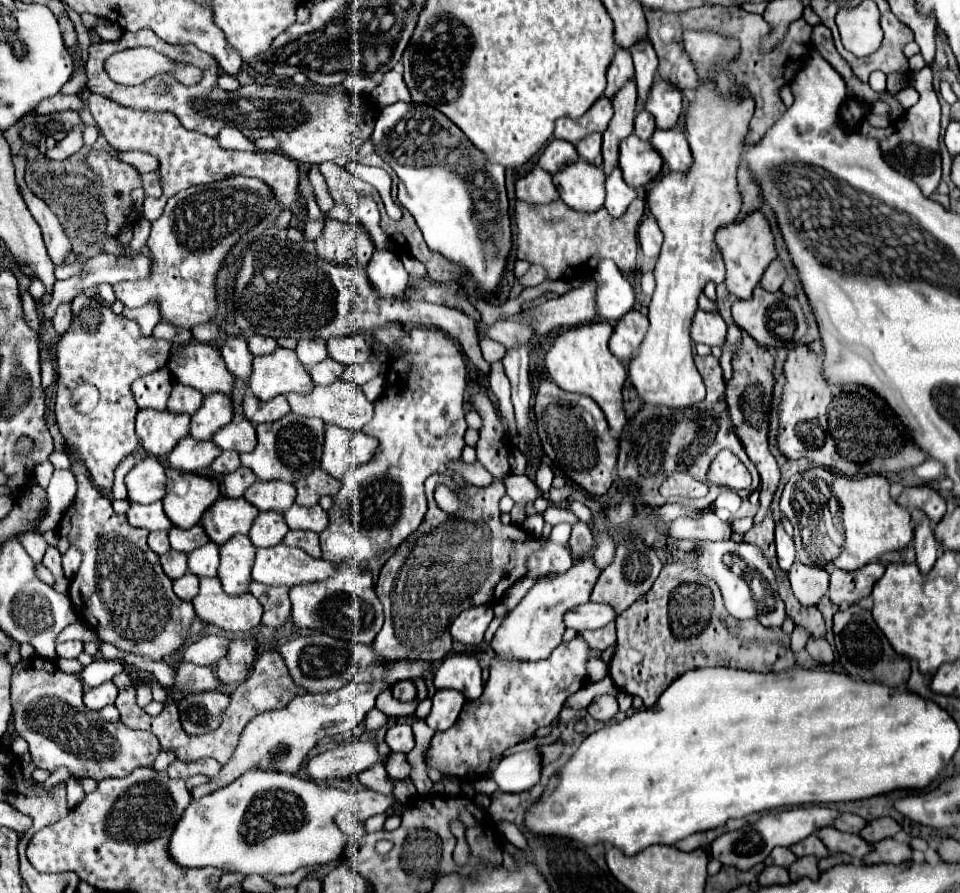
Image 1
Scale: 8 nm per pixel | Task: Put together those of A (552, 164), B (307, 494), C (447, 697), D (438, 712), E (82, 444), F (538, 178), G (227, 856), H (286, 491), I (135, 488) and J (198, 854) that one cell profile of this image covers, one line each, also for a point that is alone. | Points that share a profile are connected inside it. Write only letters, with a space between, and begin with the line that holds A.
A
B
C D
E
F
G J
H
I

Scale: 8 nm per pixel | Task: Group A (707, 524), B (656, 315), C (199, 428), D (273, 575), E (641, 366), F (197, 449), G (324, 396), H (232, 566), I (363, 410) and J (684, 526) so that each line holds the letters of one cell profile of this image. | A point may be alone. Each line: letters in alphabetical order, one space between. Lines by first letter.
A J
B E
C
D
F
G I
H

